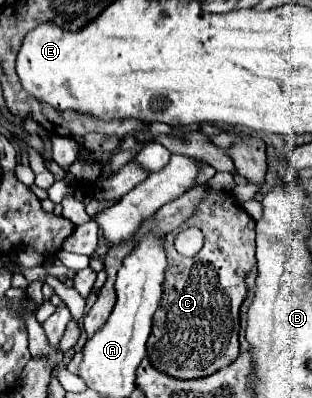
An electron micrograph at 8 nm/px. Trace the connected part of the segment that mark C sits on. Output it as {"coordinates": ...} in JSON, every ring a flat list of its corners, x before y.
{"coordinates":[[209,191,207,197,197,205,197,213,181,225,181,229,199,227,205,235,203,249,195,257,183,257,175,251,173,239,179,231,171,231,165,235,165,251,167,251,167,273,163,281,163,295,157,313,153,315,153,331,147,341,147,355,151,365,169,375,181,379,199,379,209,377,233,363,239,355,239,307,247,297,245,277,255,267,255,221,245,213,245,209,237,203,233,193,229,191]]}

